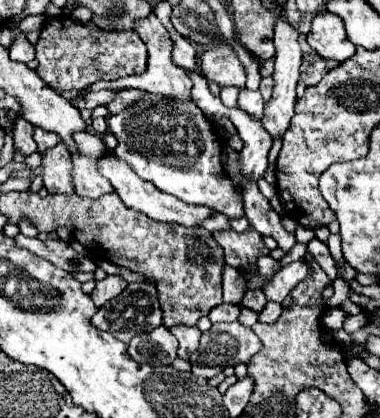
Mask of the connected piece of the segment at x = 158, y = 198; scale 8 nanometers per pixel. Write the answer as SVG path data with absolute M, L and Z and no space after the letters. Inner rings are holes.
M115 152L111 156L103 156L103 160L99 160L99 172L111 182L111 186L115 188L119 198L127 204L127 208L143 212L157 222L175 222L181 226L197 226L201 220L205 220L207 216L213 214L213 210L209 210L205 206L191 206L191 204L179 200L177 196L165 194L165 192L157 190L153 184L141 180L131 168L127 168L127 164L123 160L115 158Z

